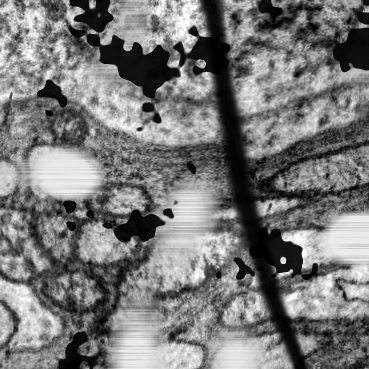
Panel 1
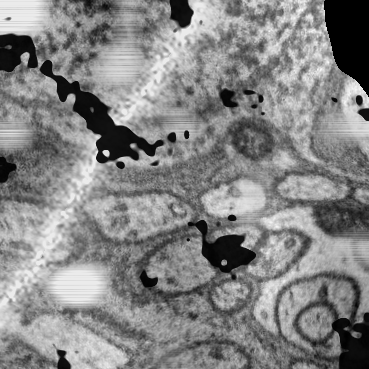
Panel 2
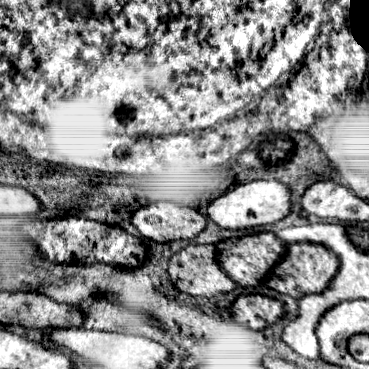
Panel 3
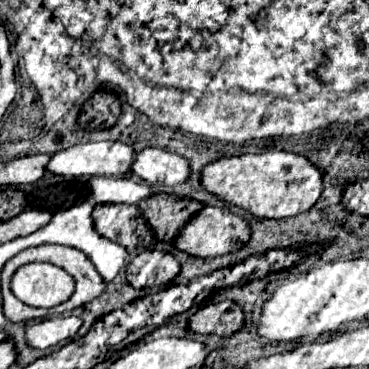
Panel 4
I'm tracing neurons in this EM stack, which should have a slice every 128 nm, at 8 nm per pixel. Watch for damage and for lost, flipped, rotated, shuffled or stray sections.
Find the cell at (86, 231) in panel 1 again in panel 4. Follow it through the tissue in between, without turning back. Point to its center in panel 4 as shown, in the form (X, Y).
(213, 232)

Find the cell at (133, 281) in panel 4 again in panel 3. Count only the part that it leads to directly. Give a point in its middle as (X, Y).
(256, 311)

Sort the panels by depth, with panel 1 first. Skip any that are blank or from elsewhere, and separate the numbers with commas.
1, 3, 2, 4

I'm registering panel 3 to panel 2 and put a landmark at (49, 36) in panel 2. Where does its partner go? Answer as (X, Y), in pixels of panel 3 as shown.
(66, 55)

